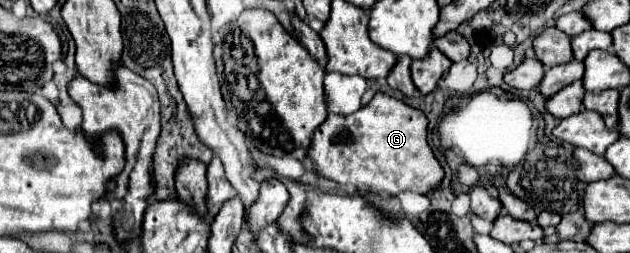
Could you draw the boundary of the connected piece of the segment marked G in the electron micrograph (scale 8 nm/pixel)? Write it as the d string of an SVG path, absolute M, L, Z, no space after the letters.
M377 93L365 107L361 107L359 111L351 115L329 113L325 123L319 129L315 129L307 157L313 161L321 177L333 179L339 185L351 183L361 193L399 195L403 191L413 191L413 193L425 195L431 189L439 187L443 179L443 169L439 161L433 157L431 147L427 145L427 117L421 111L385 93Z

